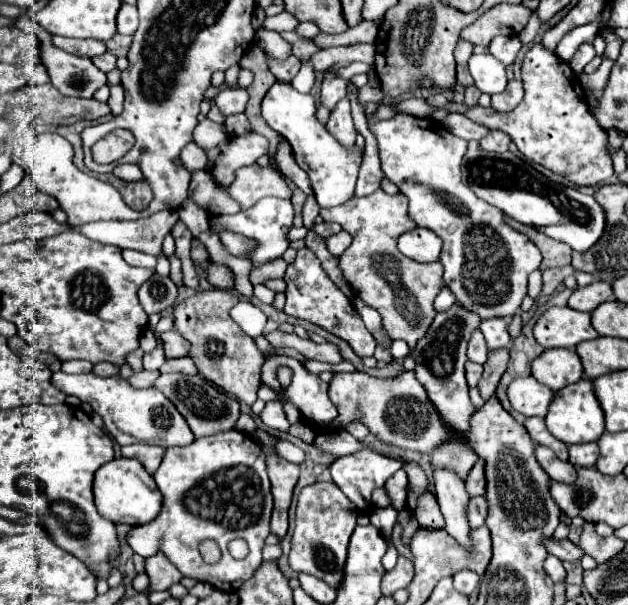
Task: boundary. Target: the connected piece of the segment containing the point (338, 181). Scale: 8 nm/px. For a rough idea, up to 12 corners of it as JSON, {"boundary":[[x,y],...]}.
{"boundary":[[276,82],[262,118],[322,208],[354,196],[364,150],[340,144],[312,94]]}

